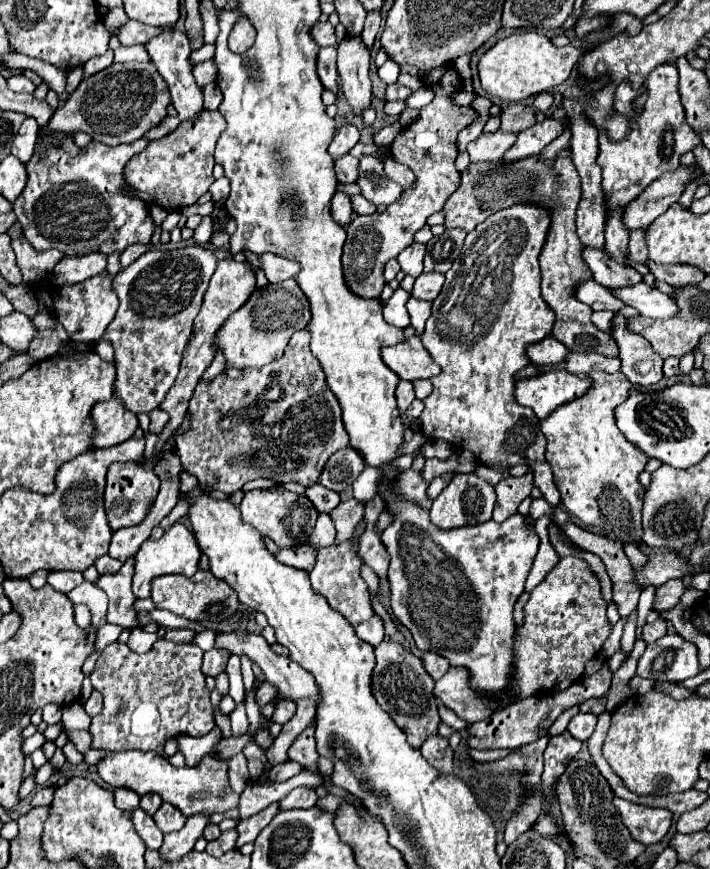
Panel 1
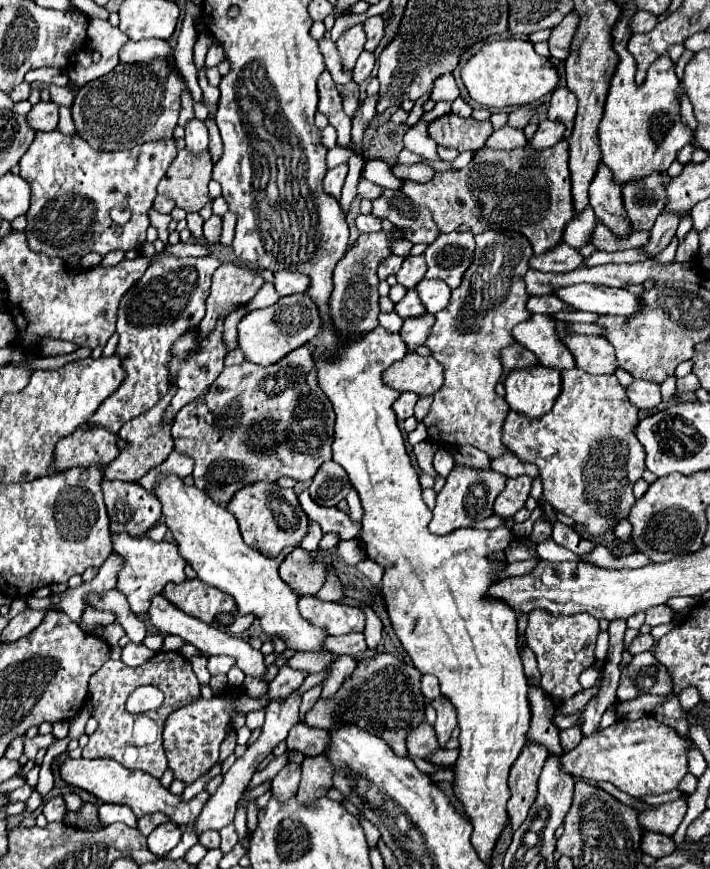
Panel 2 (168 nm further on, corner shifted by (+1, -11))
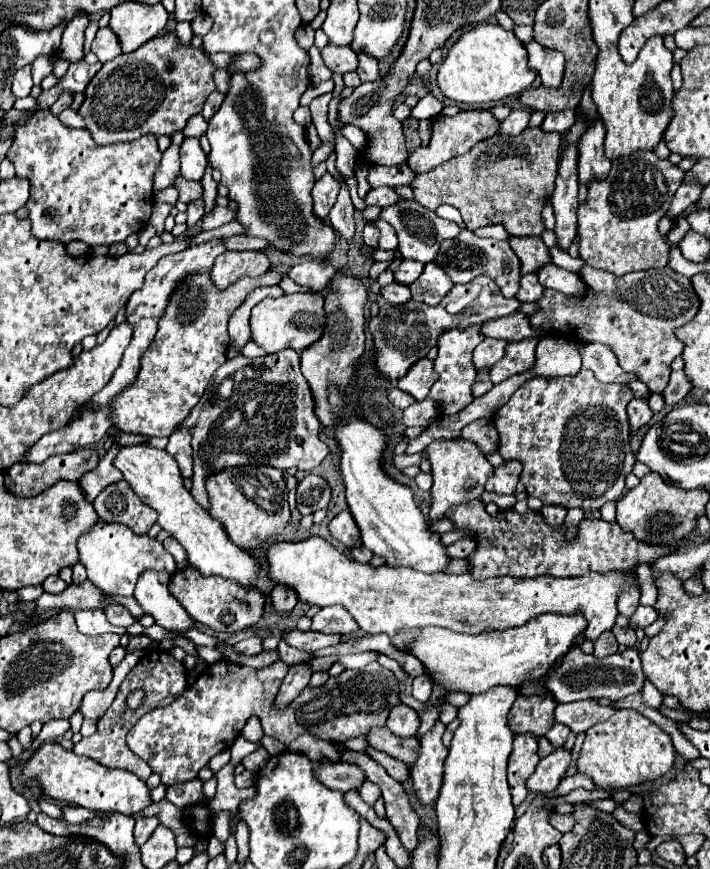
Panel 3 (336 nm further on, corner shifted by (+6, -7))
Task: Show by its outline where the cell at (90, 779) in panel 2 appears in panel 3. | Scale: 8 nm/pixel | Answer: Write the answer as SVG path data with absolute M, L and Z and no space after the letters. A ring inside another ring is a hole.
M58 742L42 744L36 750L36 754L28 760L22 774L28 780L28 784L42 788L46 796L72 802L84 808L112 810L126 816L134 816L152 804L148 784L144 780L138 780L138 776L134 776L132 772L102 766L88 756L78 756L70 750L64 750Z

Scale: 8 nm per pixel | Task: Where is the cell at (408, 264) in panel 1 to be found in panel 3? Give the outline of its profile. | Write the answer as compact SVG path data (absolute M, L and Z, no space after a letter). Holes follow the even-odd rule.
M402 260L396 270L394 270L394 278L398 284L406 284L410 286L424 270L424 264L422 262L416 262L416 260Z

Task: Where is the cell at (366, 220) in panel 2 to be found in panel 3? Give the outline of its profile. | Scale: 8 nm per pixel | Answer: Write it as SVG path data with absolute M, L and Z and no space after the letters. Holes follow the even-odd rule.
M366 222L366 224L364 224L364 242L366 242L368 246L378 248L378 236L380 236L378 228L376 228L372 222Z

